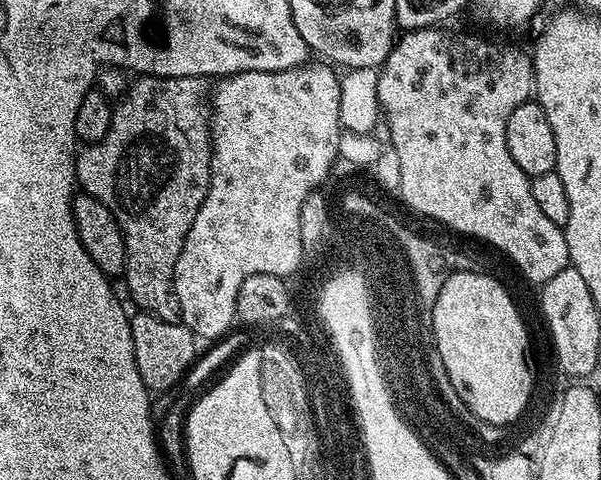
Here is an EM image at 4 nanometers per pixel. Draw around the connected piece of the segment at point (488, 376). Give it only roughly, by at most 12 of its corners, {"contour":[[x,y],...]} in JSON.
{"contour":[[454,271],[432,309],[434,348],[477,417],[527,399],[516,301]]}

